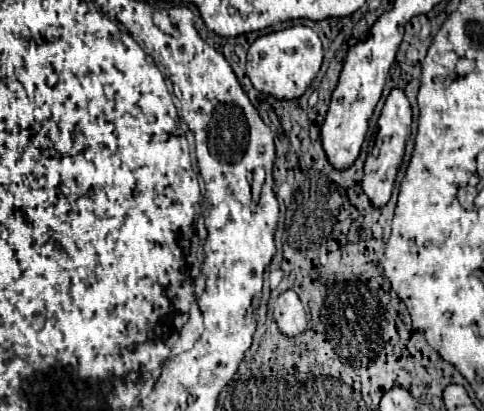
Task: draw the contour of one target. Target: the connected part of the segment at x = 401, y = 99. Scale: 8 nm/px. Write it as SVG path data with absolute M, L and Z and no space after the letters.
M393 89L389 93L389 97L385 99L381 117L379 117L379 131L377 131L377 141L379 141L379 155L377 157L369 157L365 161L365 177L363 177L363 191L367 193L367 197L371 199L371 203L375 207L383 207L393 191L395 185L395 177L397 171L403 163L403 153L405 153L405 141L411 129L411 105L409 99L405 97L405 93L401 89Z

